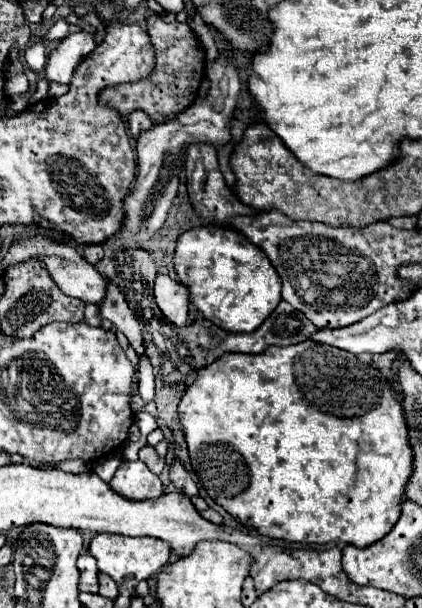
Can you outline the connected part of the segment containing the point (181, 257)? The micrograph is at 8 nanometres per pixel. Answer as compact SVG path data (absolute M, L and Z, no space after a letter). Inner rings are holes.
M200 226L186 230L176 244L174 270L178 282L188 286L190 302L206 320L226 332L256 330L278 306L282 282L266 254L236 230Z

